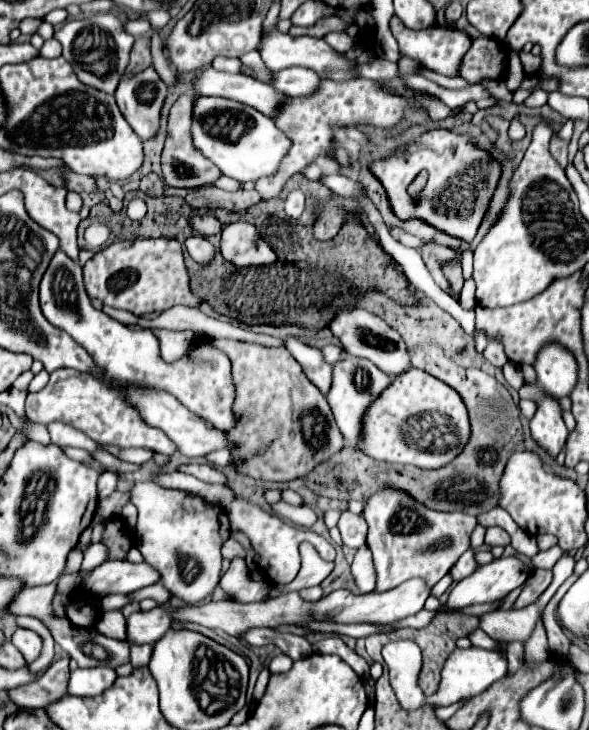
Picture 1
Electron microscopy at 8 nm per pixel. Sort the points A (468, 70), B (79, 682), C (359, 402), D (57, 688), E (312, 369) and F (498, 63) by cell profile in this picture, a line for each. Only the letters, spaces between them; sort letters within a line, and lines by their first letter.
A F
B
C
D
E

